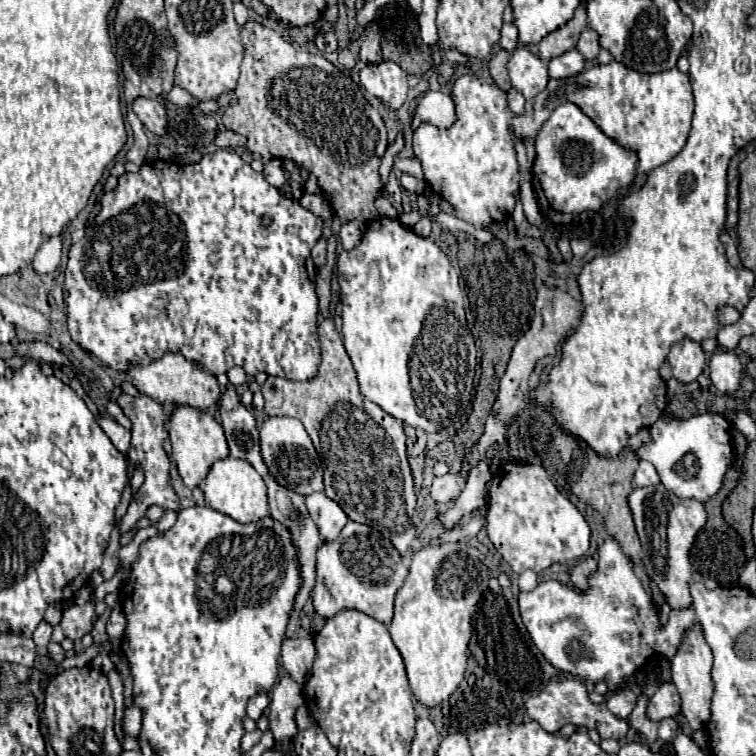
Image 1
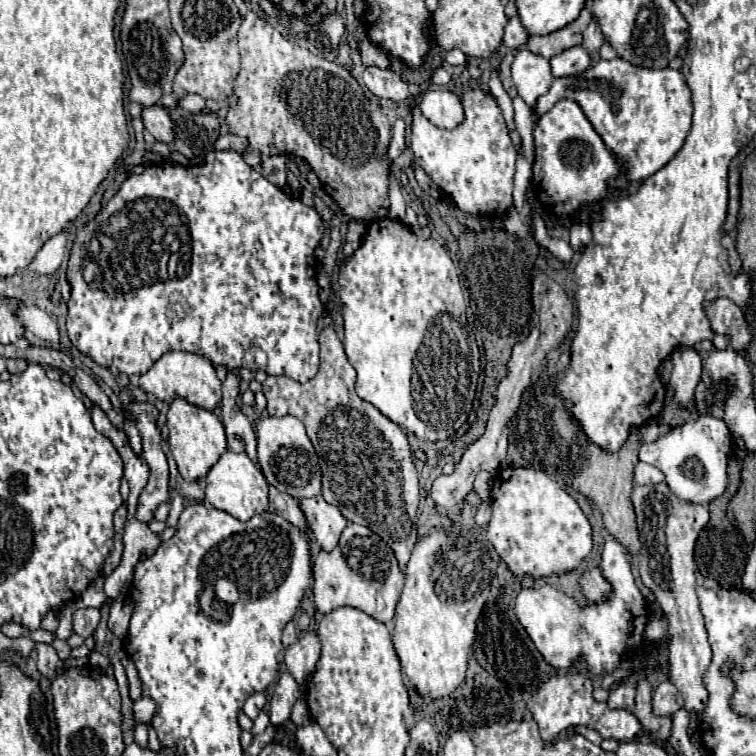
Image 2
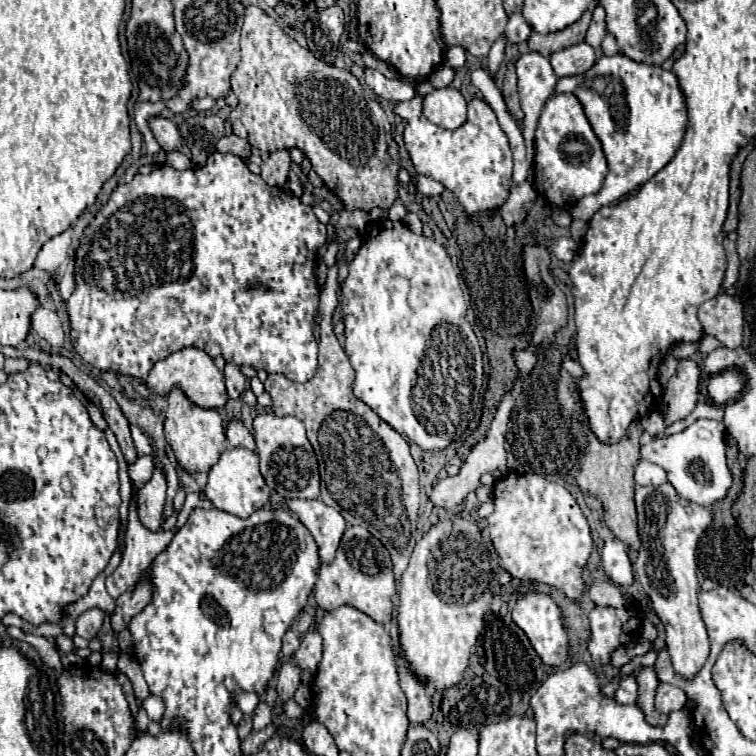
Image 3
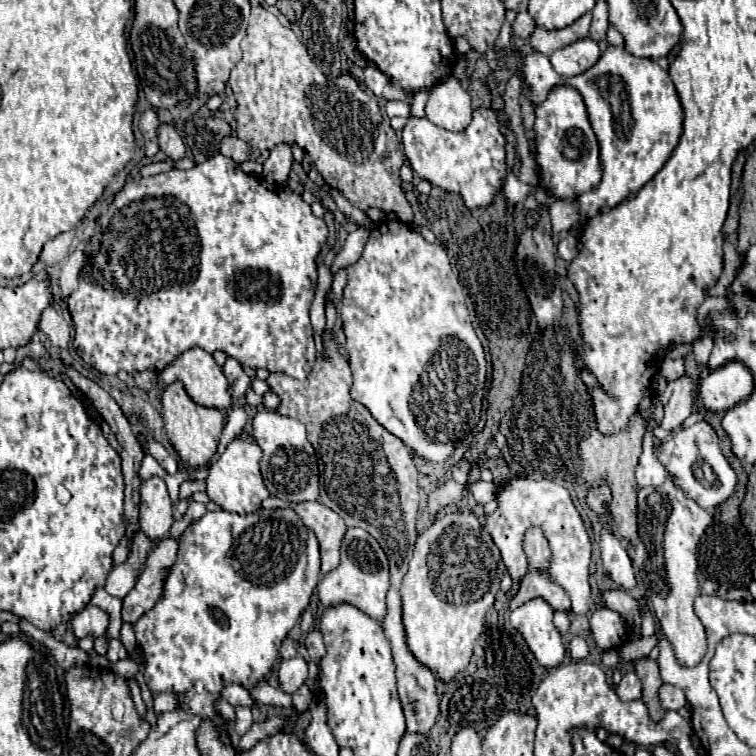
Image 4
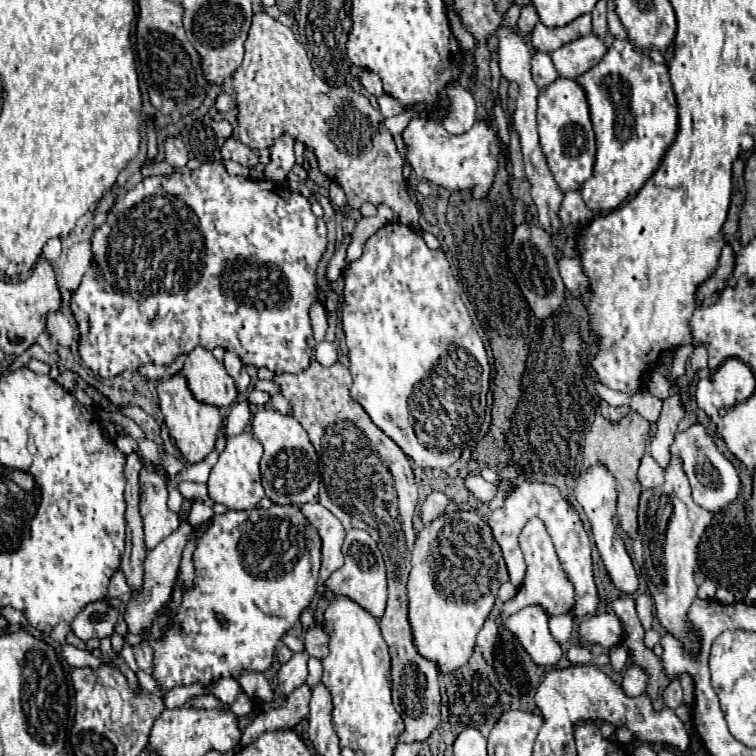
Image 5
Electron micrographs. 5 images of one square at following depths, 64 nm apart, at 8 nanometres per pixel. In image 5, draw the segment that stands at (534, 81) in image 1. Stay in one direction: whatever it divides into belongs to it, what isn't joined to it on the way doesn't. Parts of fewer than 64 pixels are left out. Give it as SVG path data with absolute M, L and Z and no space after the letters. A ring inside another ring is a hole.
M534 52L534 56L532 56L532 78L536 80L536 84L540 84L540 88L546 88L548 84L552 84L552 80L558 78L558 72L552 64L550 54Z

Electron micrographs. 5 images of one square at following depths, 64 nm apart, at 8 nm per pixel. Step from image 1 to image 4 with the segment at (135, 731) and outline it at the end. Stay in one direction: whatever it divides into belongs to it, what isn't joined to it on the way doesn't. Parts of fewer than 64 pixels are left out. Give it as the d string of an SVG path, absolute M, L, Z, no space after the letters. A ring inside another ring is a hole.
M158 694L154 698L154 710L156 710L156 714L174 710L180 704L180 698L182 698L180 694Z

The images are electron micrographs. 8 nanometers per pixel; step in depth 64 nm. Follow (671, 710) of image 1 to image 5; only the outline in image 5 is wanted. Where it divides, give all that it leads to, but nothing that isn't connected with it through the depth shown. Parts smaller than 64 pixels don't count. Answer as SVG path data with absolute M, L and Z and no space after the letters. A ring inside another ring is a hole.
M672 680L668 684L668 688L664 688L664 704L668 708L678 708L682 704L682 686L680 686L680 680Z

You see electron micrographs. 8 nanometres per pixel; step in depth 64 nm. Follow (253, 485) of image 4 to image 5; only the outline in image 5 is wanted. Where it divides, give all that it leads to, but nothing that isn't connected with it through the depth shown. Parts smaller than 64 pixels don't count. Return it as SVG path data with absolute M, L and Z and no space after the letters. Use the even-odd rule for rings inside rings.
M248 432L228 436L226 448L220 452L216 466L210 472L208 494L214 502L226 504L230 510L252 510L264 498L264 490L260 484L260 468L258 462L262 458L262 444Z

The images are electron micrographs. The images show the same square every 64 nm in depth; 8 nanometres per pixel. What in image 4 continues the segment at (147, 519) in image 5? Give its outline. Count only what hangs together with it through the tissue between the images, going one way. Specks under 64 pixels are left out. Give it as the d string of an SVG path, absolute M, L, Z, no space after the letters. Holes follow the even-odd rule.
M152 476L140 486L140 528L150 540L164 540L174 524L172 504L162 478Z

